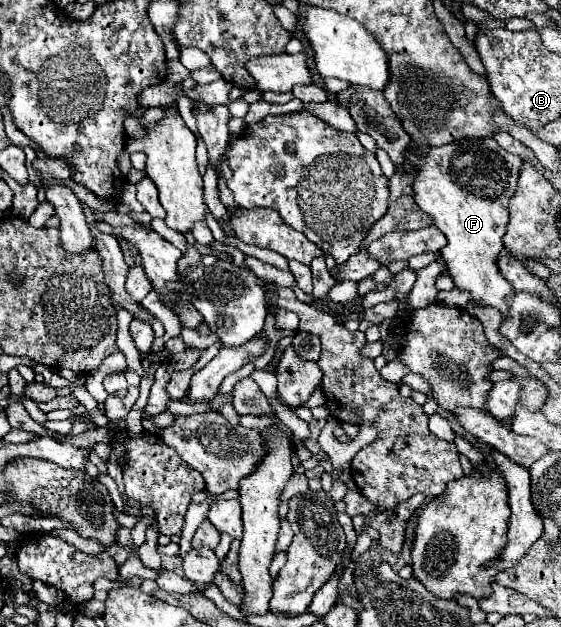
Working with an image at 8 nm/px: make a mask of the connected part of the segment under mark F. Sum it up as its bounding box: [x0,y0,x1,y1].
[408,138,522,320]

